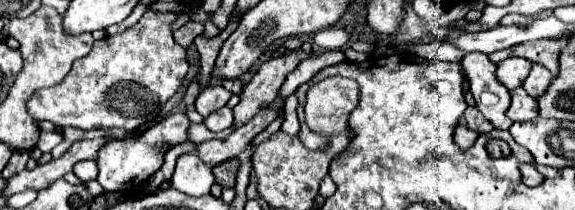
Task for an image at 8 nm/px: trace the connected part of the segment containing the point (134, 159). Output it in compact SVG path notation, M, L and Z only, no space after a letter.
M174 112L168 118L160 120L148 128L142 136L132 140L110 140L98 154L98 182L104 190L124 192L136 186L142 186L160 166L164 164L164 144L177 145L188 141L188 126L191 122L186 114Z

